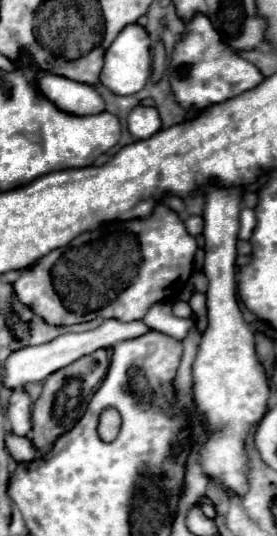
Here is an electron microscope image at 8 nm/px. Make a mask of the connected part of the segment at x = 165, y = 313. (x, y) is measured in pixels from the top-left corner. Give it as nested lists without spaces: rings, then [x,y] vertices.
[[[159,302],[159,304],[153,304],[149,310],[147,310],[147,316],[143,316],[143,322],[151,328],[151,330],[159,330],[167,336],[173,336],[177,340],[183,340],[185,334],[189,332],[189,328],[193,326],[193,320],[191,318],[177,318],[173,316],[171,312],[173,308],[173,302]]]

